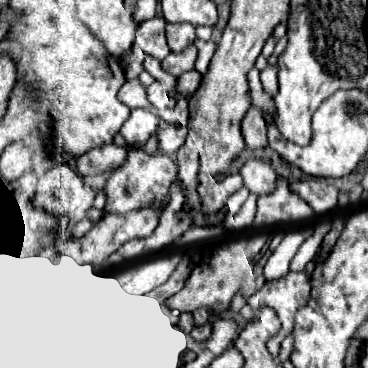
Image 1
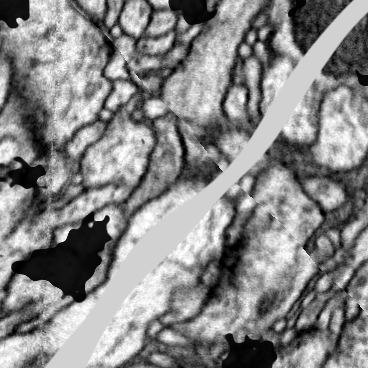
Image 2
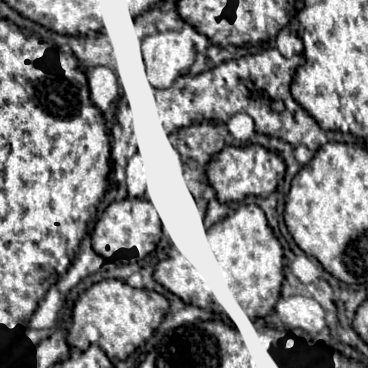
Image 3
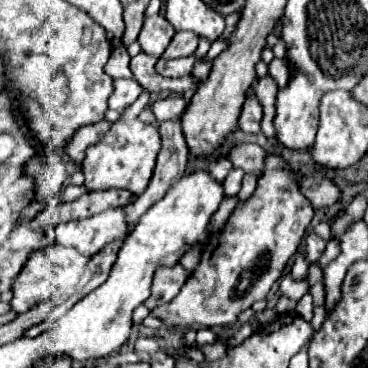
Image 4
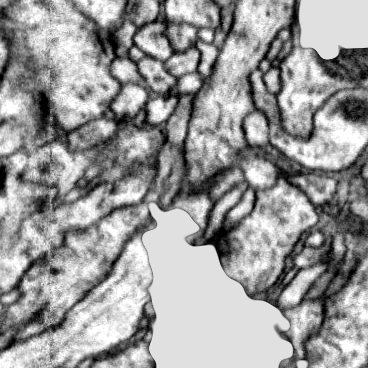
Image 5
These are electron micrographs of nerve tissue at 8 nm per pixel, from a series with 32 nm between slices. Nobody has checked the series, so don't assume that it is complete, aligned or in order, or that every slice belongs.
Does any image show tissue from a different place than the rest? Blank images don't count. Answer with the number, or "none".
3

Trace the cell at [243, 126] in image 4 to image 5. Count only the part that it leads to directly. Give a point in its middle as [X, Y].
[257, 129]

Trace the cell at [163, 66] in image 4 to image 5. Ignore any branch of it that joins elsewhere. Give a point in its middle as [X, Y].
[181, 63]

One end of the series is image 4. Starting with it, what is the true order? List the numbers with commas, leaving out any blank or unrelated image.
4, 2, 1, 5

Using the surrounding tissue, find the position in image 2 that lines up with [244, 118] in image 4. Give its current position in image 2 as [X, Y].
[228, 102]

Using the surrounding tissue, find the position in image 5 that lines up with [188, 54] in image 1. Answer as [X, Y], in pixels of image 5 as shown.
[190, 56]

